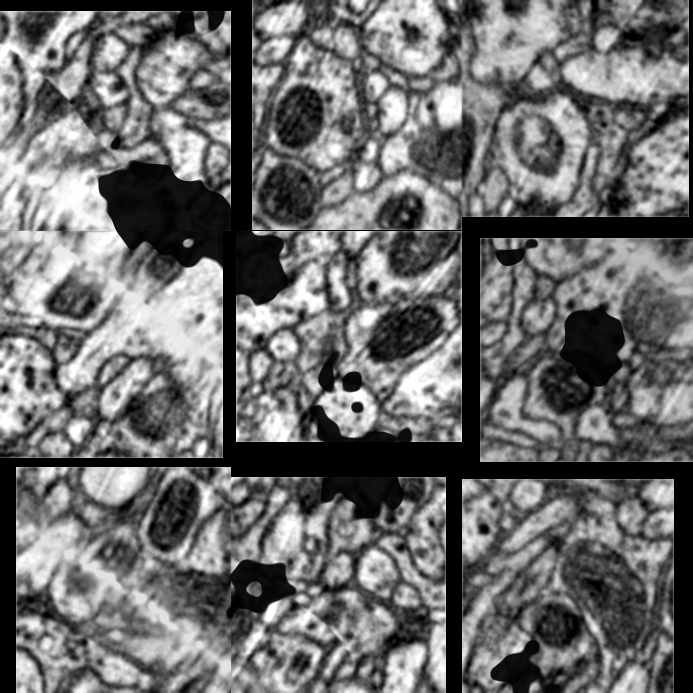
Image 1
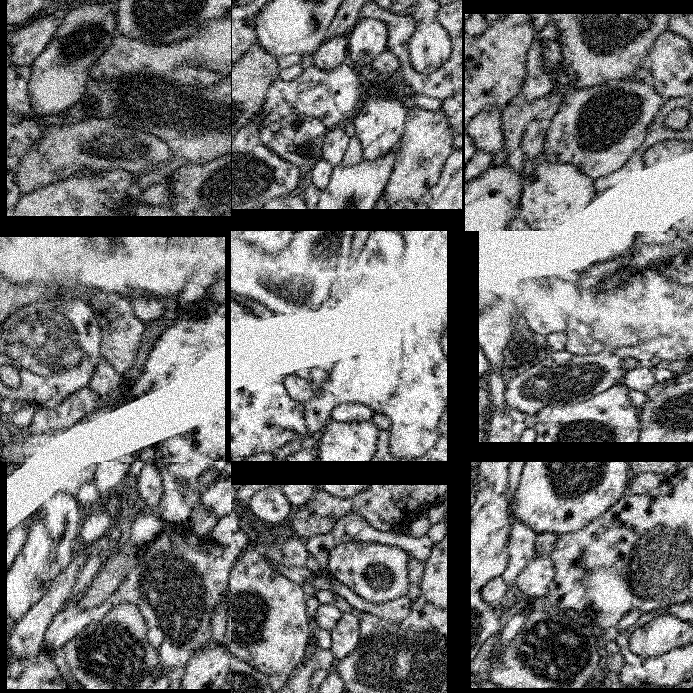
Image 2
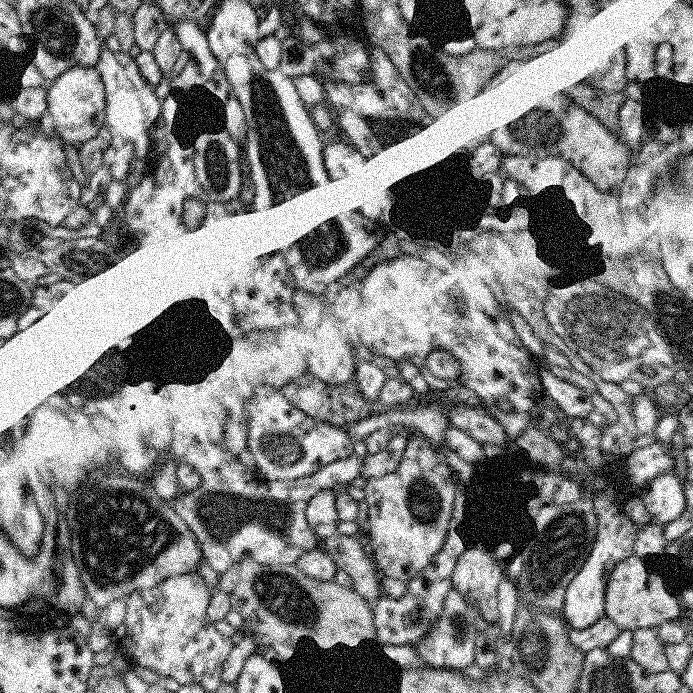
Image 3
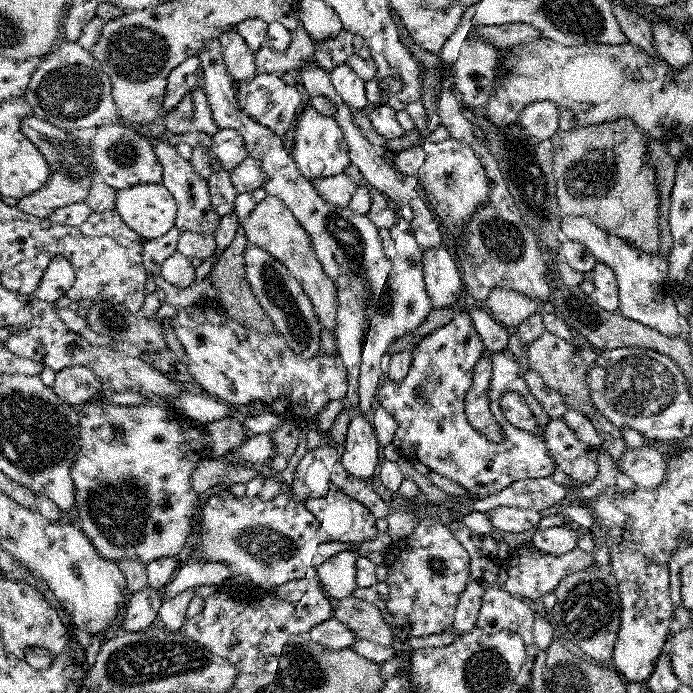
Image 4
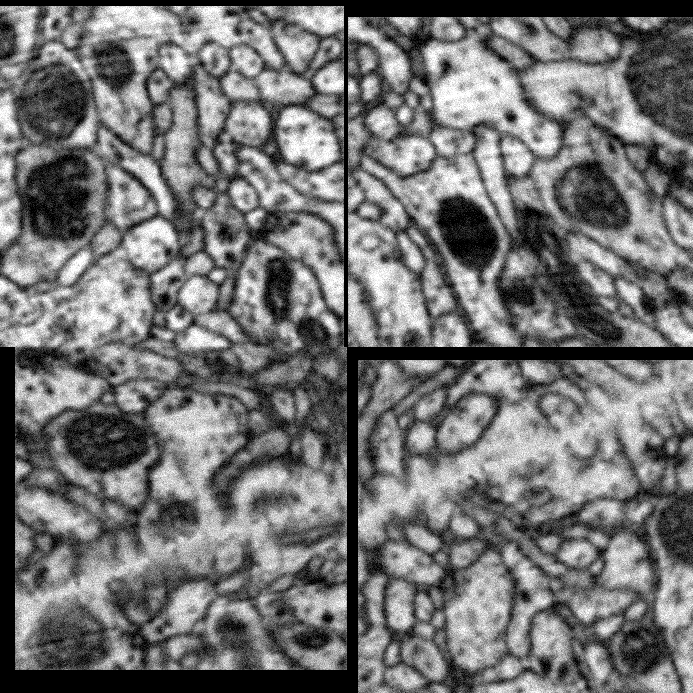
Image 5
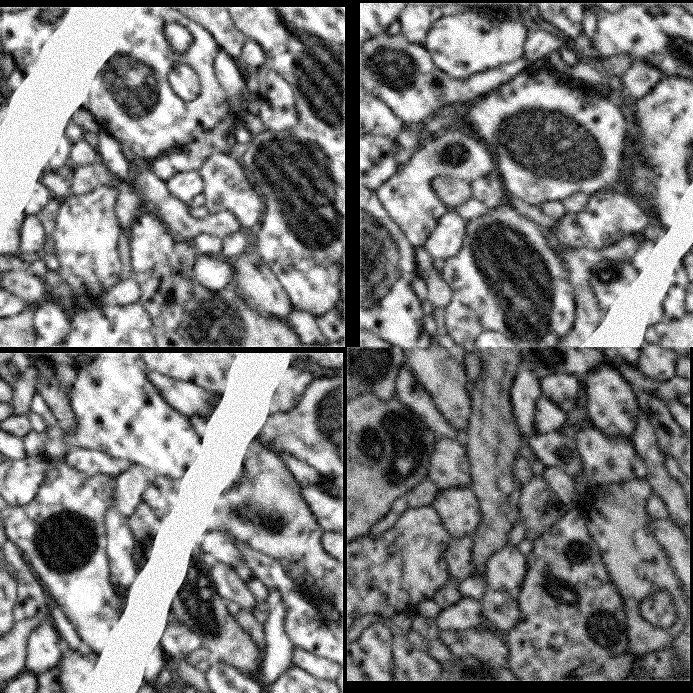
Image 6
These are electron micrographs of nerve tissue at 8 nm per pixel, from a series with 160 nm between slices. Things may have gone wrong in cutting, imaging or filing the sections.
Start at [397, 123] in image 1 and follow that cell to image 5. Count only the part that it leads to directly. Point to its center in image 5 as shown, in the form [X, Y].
[399, 594]

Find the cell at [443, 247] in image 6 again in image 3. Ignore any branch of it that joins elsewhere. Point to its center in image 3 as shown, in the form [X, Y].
[135, 451]

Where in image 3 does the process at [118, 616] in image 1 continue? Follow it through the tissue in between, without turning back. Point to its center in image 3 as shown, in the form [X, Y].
[447, 85]

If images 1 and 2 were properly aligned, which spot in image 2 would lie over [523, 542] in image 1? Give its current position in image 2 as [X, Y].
[89, 555]

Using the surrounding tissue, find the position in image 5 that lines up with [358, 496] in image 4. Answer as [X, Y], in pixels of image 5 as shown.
[402, 529]

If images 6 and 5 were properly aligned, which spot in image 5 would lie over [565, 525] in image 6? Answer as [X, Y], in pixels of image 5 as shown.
[261, 241]

